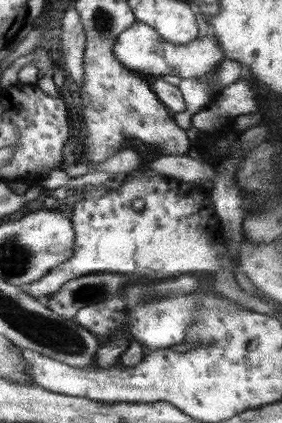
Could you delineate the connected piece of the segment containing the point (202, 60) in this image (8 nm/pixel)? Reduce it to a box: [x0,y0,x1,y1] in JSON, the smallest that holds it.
[112,21,225,80]

